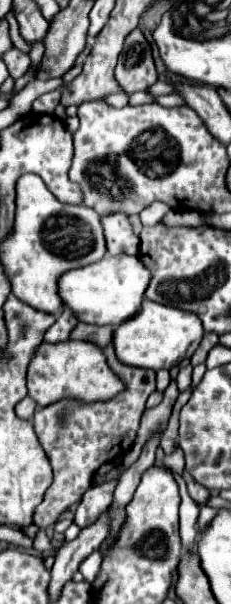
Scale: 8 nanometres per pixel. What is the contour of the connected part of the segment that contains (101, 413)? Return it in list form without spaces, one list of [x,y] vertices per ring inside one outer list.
[[[112,344],[104,348],[104,354],[112,372],[116,372],[120,380],[126,384],[120,396],[94,404],[82,404],[82,400],[74,398],[58,400],[46,408],[38,408],[34,414],[36,436],[54,470],[54,482],[46,490],[42,504],[38,504],[38,510],[34,510],[34,524],[40,530],[48,528],[50,524],[56,524],[62,512],[80,502],[82,494],[92,484],[92,476],[102,464],[112,462],[116,456],[126,454],[132,448],[136,440],[136,430],[140,426],[140,418],[146,410],[146,400],[156,390],[156,374],[152,370],[122,364],[114,356]]]

